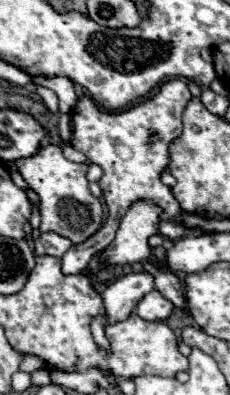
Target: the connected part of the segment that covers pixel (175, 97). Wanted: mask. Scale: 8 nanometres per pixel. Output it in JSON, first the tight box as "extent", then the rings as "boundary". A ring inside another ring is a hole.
{"extent":[61,80,191,276],"boundary":[[[169,80],[161,86],[159,94],[155,94],[151,100],[145,100],[143,104],[137,104],[123,112],[103,112],[89,96],[79,98],[77,106],[71,110],[73,118],[73,148],[83,152],[93,164],[103,168],[103,176],[99,180],[99,186],[103,190],[103,198],[109,208],[107,222],[85,242],[73,244],[65,256],[61,258],[61,272],[65,276],[69,274],[81,274],[89,260],[113,240],[113,232],[117,232],[117,224],[121,216],[133,206],[137,200],[153,200],[159,208],[169,212],[169,222],[173,222],[175,216],[183,214],[183,208],[173,198],[171,188],[161,184],[159,176],[169,164],[169,144],[173,138],[181,134],[181,112],[191,100],[191,92],[185,82],[181,80]]]}

